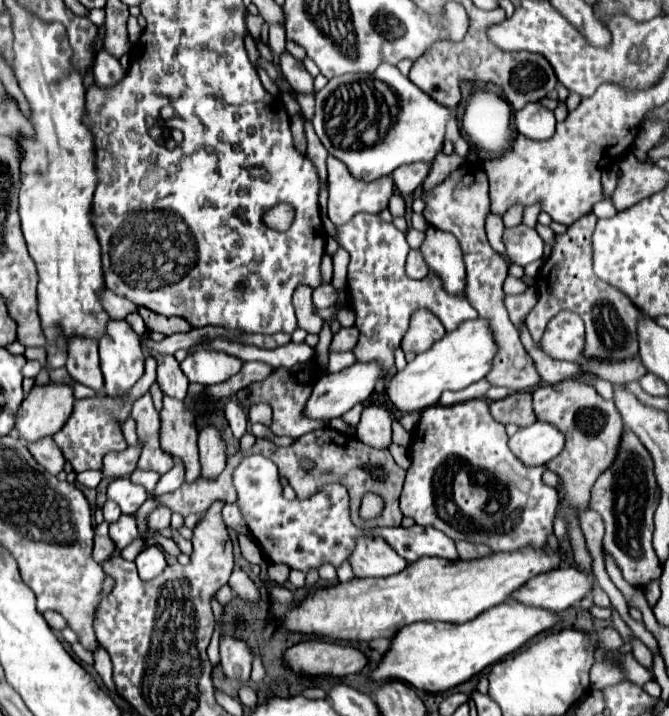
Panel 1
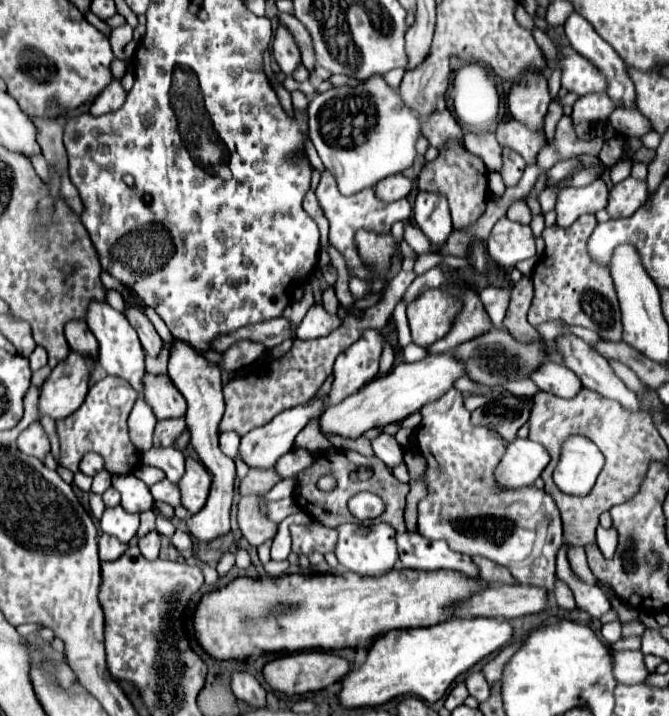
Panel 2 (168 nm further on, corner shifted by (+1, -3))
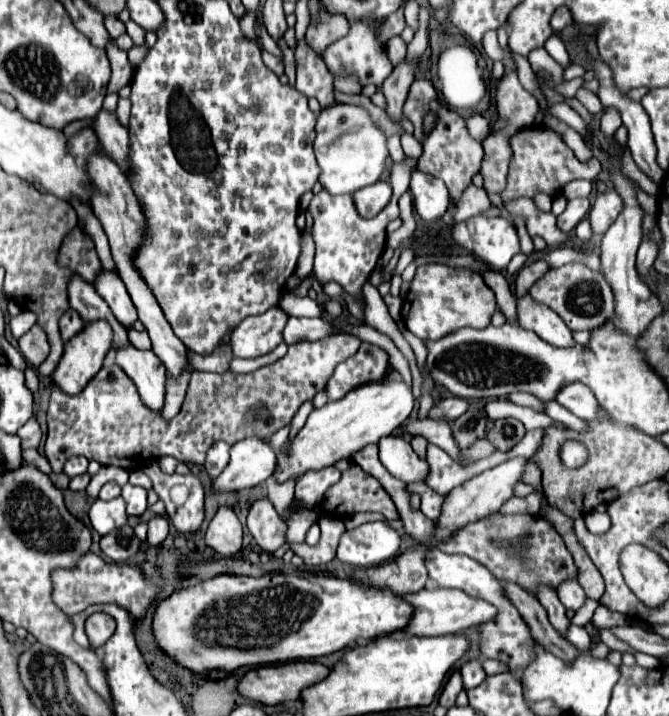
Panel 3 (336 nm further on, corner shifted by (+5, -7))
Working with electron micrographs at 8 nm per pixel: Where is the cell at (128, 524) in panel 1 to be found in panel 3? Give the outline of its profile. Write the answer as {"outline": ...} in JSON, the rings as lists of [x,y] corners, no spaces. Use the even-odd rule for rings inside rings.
{"outline":[[[114,497],[110,501],[96,499],[90,509],[90,523],[100,535],[110,533],[114,527],[126,525],[128,515],[126,515],[126,505],[122,503],[122,497]]]}

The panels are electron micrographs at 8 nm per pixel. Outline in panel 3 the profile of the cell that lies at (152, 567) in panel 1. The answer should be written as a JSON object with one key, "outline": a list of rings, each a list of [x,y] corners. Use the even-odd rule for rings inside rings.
{"outline":[[[156,515],[148,521],[148,545],[152,547],[158,547],[166,537],[168,537],[168,531],[170,531],[170,525],[168,525],[168,519],[164,519],[162,515]]]}

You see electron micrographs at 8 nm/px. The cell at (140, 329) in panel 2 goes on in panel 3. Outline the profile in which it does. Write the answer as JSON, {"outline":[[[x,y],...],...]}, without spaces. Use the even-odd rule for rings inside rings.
{"outline":[[[102,269],[94,281],[94,289],[108,303],[114,317],[122,325],[130,327],[138,319],[138,313],[134,311],[134,303],[130,303],[130,295],[128,295],[122,279],[118,277],[118,273]]]}

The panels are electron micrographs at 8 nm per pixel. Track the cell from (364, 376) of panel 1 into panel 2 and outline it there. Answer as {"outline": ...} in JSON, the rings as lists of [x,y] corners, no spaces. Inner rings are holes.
{"outline":[[[316,395],[312,397],[308,403],[304,405],[298,405],[290,411],[282,411],[282,415],[276,415],[266,427],[256,427],[254,431],[246,433],[242,437],[242,443],[240,443],[240,455],[242,459],[250,465],[250,467],[258,467],[258,469],[270,469],[276,465],[276,461],[288,453],[292,449],[292,441],[294,437],[312,421],[312,419],[318,419],[324,415],[324,411],[328,409],[330,401],[328,401],[328,395]]]}

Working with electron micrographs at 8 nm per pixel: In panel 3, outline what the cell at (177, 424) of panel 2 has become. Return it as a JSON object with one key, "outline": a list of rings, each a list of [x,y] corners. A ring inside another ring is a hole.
{"outline":[[[182,371],[178,377],[174,377],[170,373],[166,375],[166,403],[162,407],[164,419],[168,419],[168,417],[172,419],[180,411],[186,389],[188,389],[188,381],[190,381],[190,371]]]}

